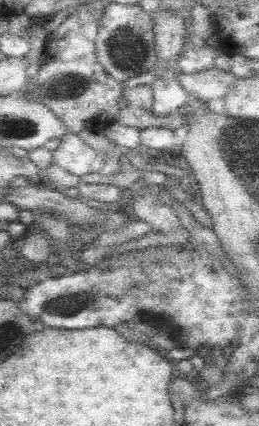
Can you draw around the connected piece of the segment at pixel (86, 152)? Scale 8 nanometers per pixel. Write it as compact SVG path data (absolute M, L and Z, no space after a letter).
M66 133L60 138L60 144L53 151L54 163L72 175L100 173L104 163L104 153L90 147L74 133Z

